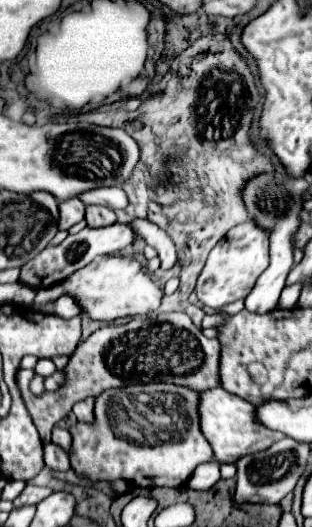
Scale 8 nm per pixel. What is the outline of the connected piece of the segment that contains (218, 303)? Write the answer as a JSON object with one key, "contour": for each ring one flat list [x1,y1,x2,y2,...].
{"contour":[[252,219,230,229,210,251,208,261,198,277,196,293,202,305,220,309,236,299,244,299,252,291,256,279,268,267,268,249,270,249,270,229,258,227]]}

